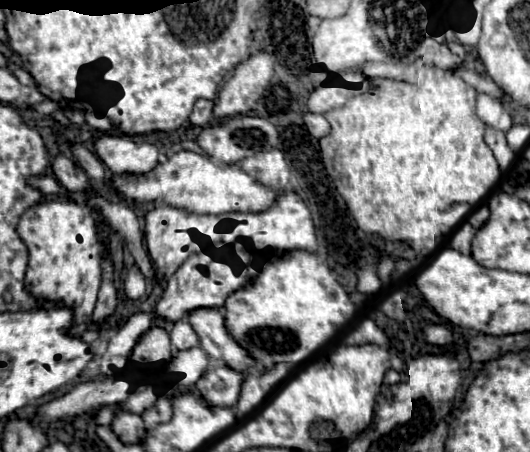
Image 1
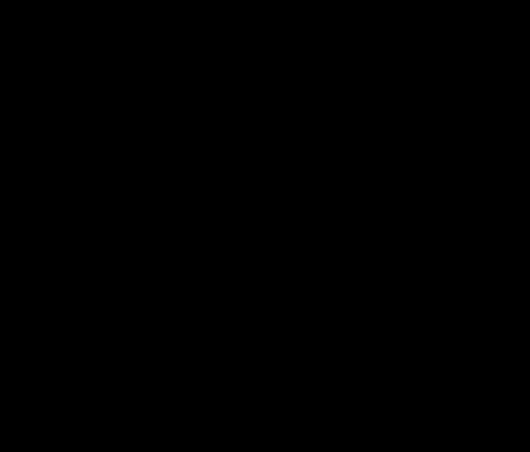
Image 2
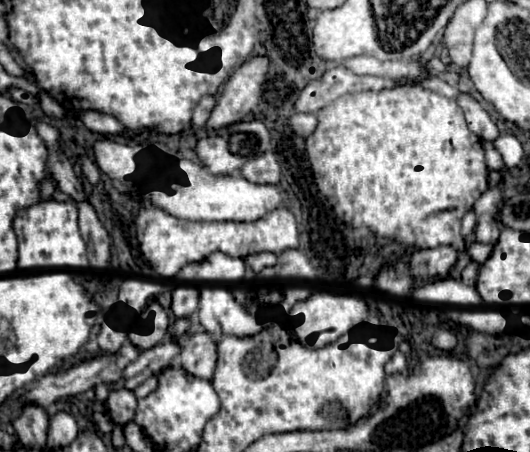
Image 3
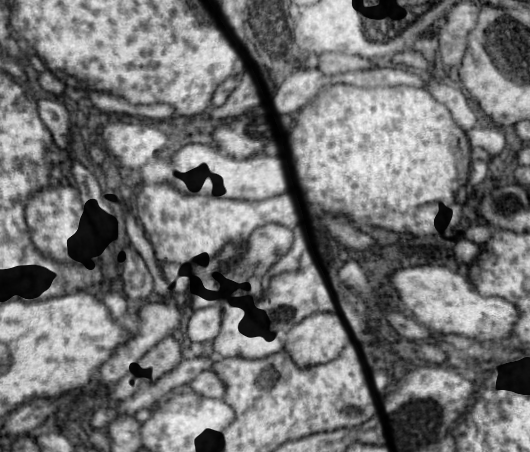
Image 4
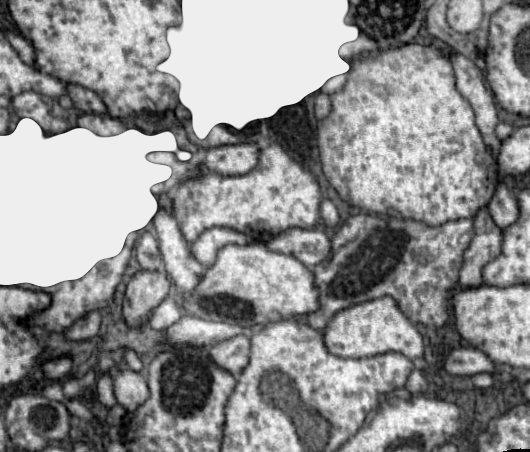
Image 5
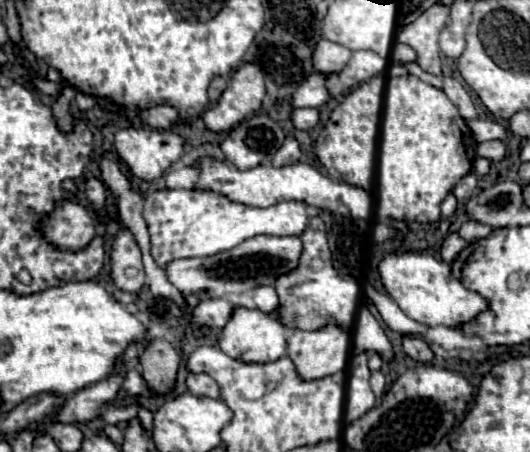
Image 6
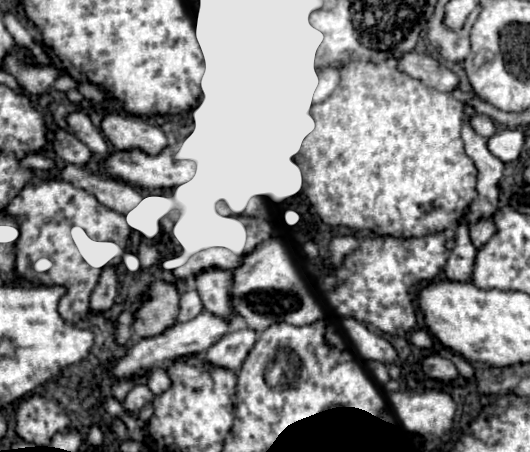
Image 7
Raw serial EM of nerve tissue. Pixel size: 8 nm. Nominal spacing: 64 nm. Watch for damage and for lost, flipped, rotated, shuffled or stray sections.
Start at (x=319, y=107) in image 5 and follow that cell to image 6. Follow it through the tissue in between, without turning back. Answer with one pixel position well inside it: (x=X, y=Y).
(x=303, y=119)

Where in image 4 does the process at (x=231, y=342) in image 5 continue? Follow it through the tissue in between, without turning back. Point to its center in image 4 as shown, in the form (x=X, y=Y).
(x=205, y=383)

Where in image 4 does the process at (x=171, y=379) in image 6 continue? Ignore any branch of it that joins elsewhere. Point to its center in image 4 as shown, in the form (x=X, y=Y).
(x=164, y=358)

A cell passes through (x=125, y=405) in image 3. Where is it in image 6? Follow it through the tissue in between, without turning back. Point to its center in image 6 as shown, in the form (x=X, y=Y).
(x=136, y=451)

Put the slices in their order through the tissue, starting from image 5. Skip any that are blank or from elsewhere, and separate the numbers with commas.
5, 7, 1, 3, 4, 6

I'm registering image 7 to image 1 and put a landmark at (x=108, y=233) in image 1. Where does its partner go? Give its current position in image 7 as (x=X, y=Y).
(x=111, y=211)

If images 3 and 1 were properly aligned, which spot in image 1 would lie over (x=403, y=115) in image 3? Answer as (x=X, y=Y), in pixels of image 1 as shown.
(x=410, y=122)

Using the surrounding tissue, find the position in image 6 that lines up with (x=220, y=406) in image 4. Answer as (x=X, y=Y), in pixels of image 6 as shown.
(x=224, y=405)

